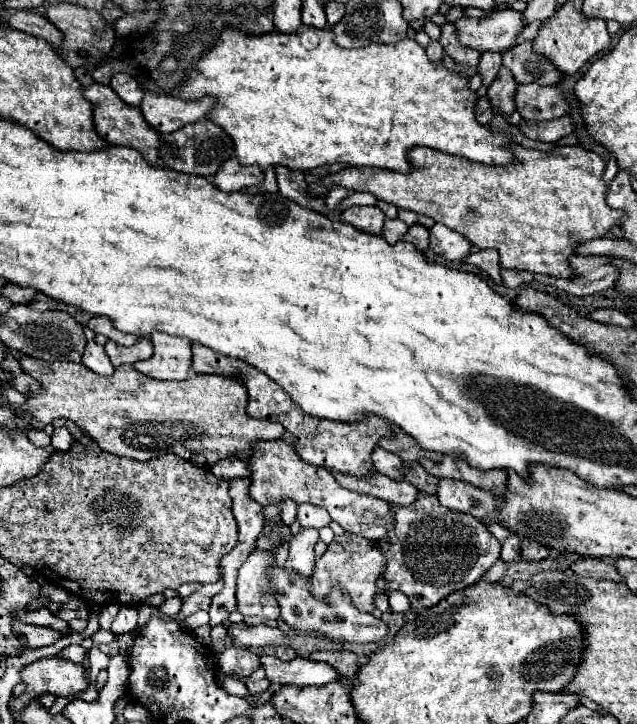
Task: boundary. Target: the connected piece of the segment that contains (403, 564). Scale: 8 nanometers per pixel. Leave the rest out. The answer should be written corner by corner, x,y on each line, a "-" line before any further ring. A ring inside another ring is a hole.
419,493
417,503
413,503
411,507
393,505
393,509
395,509
395,529
389,531
381,541
377,541
377,547
383,549
387,559
385,579
389,581
389,589
403,591
409,597
413,611
433,607
449,593
455,593
463,587
473,585
499,559
501,543
487,531
487,527
479,519
445,509
443,505
439,505
435,495

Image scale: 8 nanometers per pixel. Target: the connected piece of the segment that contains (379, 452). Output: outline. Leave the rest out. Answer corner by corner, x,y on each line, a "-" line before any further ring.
375,449
373,451
373,465
377,465
377,471
381,475
387,475
395,481
403,481
405,479
405,471
403,471
403,463
401,459
397,459
397,455
385,451
385,449

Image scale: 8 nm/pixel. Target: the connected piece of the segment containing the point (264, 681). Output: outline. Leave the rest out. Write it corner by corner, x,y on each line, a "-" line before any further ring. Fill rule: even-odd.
259,667
255,673
251,673
251,675
245,679
245,685
247,685
249,693
263,693
271,683
269,683
269,679
267,679
267,675
265,675
265,669

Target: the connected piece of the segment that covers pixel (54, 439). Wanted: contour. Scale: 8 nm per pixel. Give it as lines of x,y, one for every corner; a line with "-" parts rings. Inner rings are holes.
59,427
59,429
55,429
53,431
53,435
51,435
51,445
57,449
57,451
61,451
61,449
69,449
71,447
71,435
69,435
69,431
65,429
65,427

